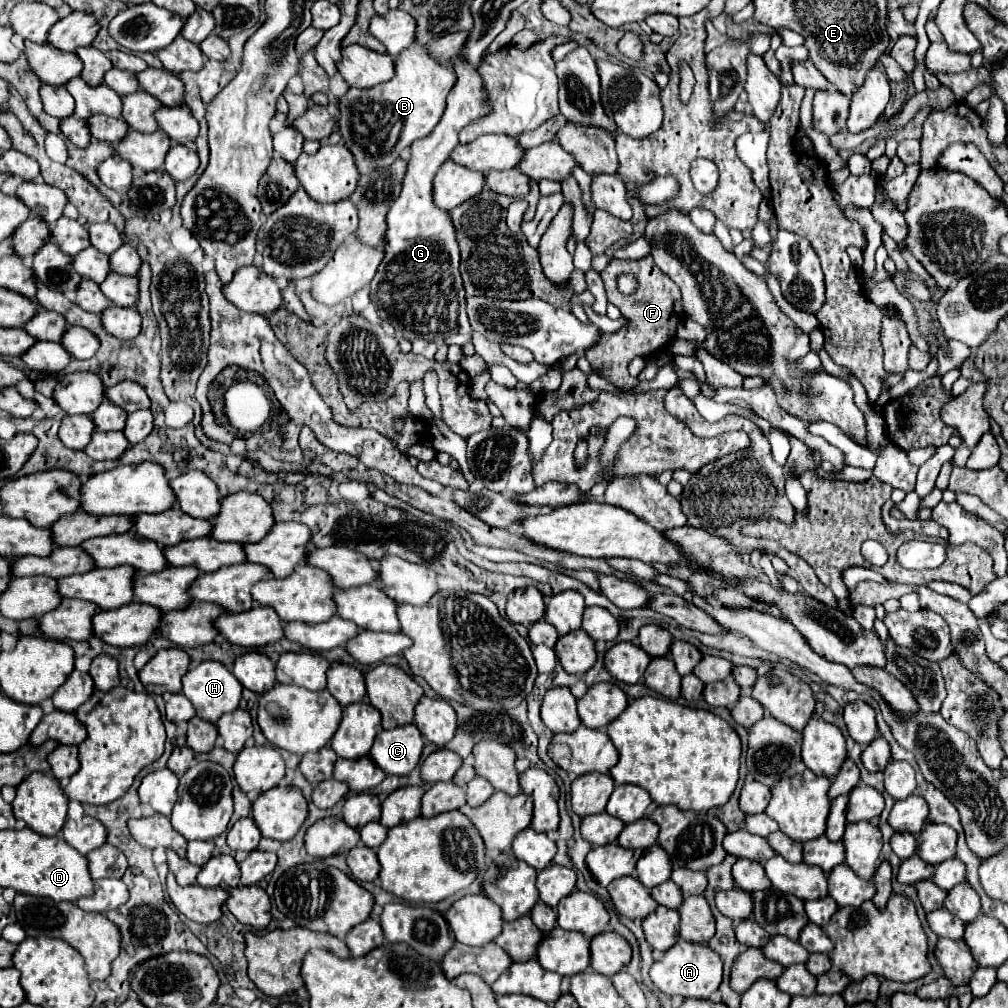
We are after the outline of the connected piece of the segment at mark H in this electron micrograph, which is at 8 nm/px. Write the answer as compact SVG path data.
M203 662L183 676L183 694L195 706L197 716L207 720L207 722L213 722L213 724L223 714L227 714L239 706L241 690L243 690L243 686L237 682L237 678L221 662Z

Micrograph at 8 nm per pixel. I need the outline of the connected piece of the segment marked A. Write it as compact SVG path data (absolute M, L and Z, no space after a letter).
M679 938L659 962L653 962L649 974L651 974L651 982L667 996L709 998L721 984L723 962L715 950L707 948L707 944L695 944Z

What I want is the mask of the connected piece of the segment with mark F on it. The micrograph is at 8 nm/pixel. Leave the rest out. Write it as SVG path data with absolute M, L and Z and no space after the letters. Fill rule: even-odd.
M645 256L635 262L611 260L607 264L607 268L601 272L601 278L603 278L605 290L607 290L607 300L621 310L621 314L629 320L629 324L615 334L603 334L603 338L591 350L585 352L585 358L589 360L589 364L597 376L605 378L621 392L633 390L639 384L635 378L627 376L627 364L635 356L651 356L651 354L661 352L663 346L667 346L671 342L671 338L675 336L675 330L681 322L681 312L675 310L675 314L673 314L673 290L675 290L675 300L679 298L679 290L673 286L665 286L665 284L671 284L671 278L653 276L653 274L661 274L661 270L655 266L655 260L651 256ZM629 264L649 264L649 268L635 270L639 274L643 272L649 276L637 278L637 288L633 294L621 294L617 288L617 278L619 278L619 274L629 274Z

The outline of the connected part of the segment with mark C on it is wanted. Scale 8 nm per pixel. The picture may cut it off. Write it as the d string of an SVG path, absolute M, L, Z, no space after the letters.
M415 724L393 730L379 730L371 748L371 758L385 774L407 776L421 758L423 736Z

